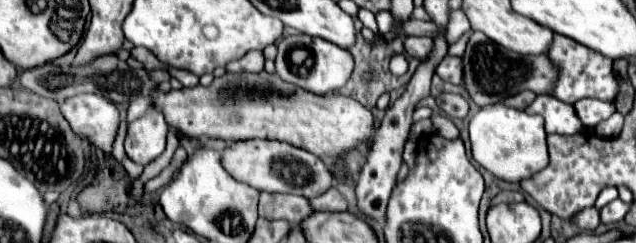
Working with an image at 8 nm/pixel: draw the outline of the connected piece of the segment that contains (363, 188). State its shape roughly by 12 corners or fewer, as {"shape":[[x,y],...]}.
{"shape":[[445,35],[387,107],[357,181],[357,207],[383,219],[415,105],[429,95]]}

